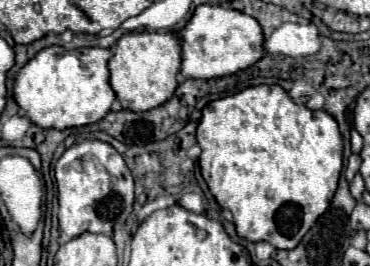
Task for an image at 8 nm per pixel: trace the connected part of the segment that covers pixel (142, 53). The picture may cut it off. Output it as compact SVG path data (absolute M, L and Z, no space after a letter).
M129 32L121 36L109 60L109 84L125 110L147 112L167 102L179 86L181 40L171 32Z

